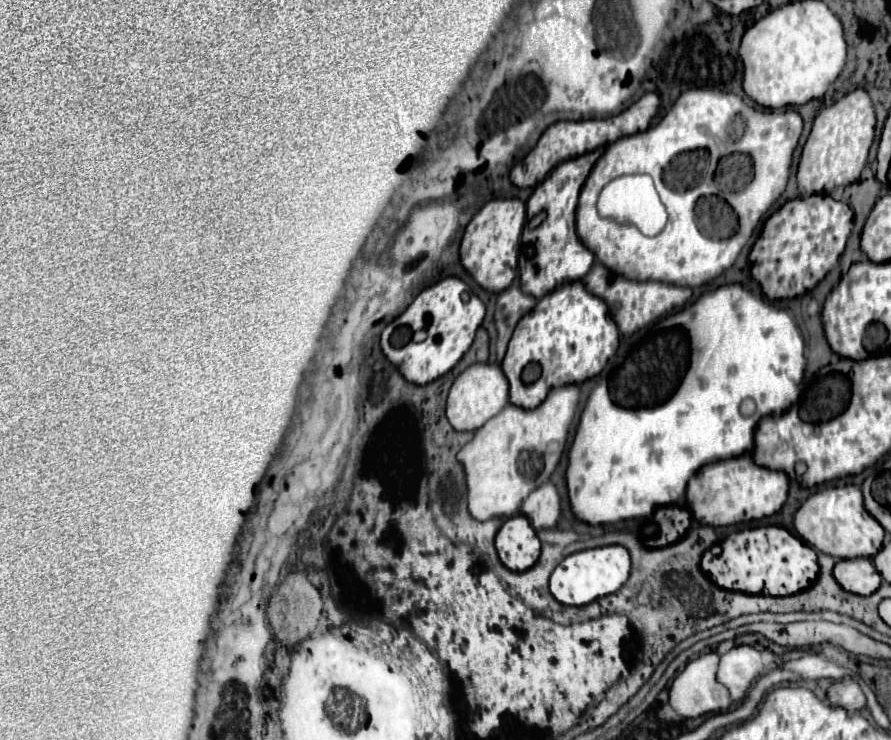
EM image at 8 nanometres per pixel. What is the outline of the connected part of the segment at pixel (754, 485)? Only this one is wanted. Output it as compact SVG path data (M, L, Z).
M738 456L724 462L714 462L704 466L688 482L688 508L704 526L728 526L738 522L750 522L764 516L776 514L788 496L790 480L784 472L768 470L758 466L752 456Z

